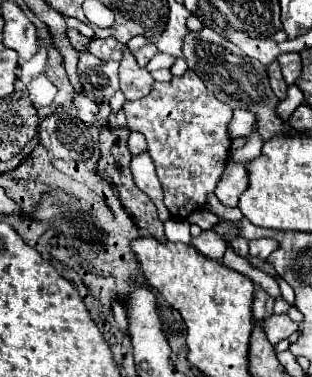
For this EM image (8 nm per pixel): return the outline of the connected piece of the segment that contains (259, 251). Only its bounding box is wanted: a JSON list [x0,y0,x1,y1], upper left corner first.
[249,238,277,258]

